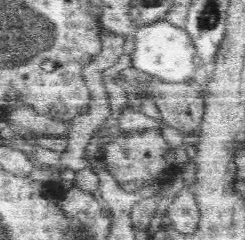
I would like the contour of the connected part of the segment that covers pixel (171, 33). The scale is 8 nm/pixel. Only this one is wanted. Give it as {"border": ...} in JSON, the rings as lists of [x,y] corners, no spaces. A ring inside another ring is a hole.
{"border":[[[158,20],[137,29],[134,34],[134,42],[136,47],[131,58],[137,69],[167,82],[181,82],[194,76],[196,69],[192,57],[197,52],[195,42],[188,29],[176,27],[168,20]]]}

